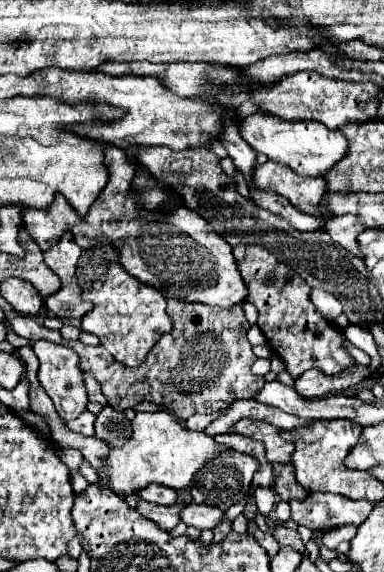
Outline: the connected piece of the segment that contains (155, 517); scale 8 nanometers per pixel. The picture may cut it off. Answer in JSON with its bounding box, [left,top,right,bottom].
[125,495,187,531]

